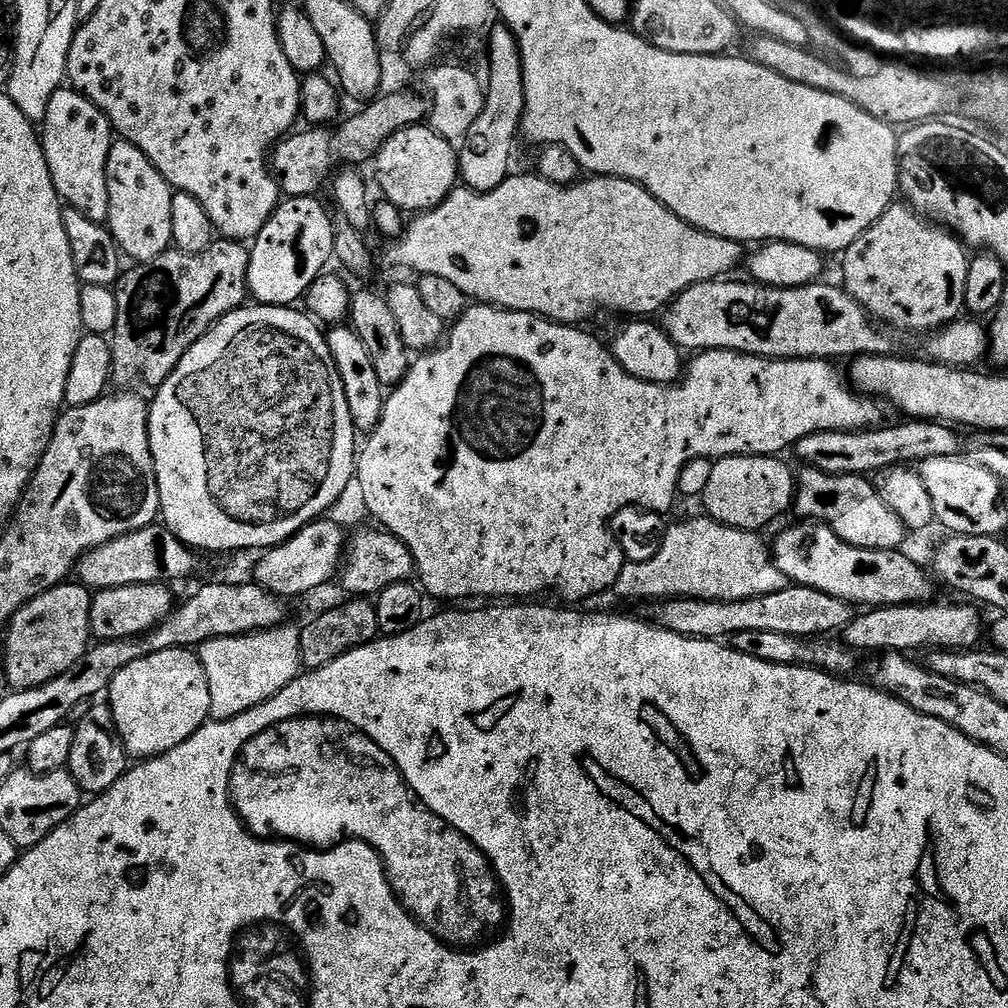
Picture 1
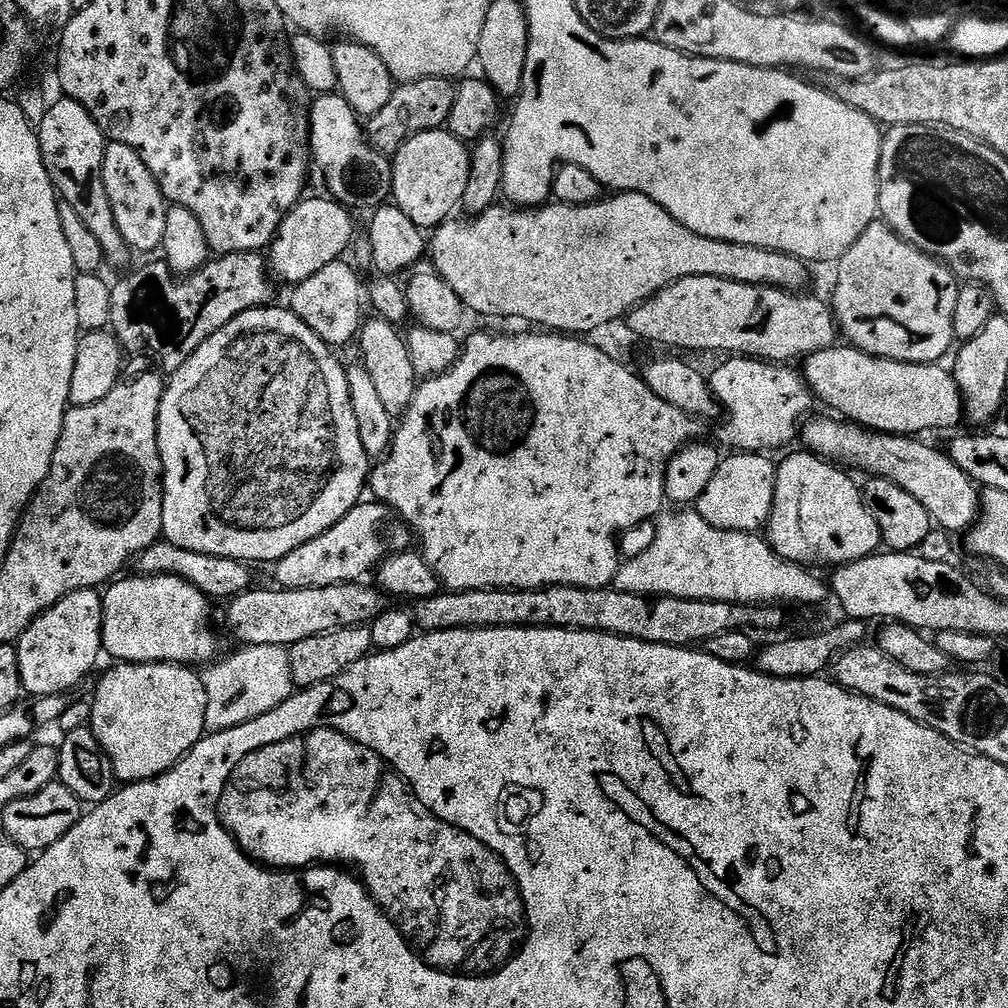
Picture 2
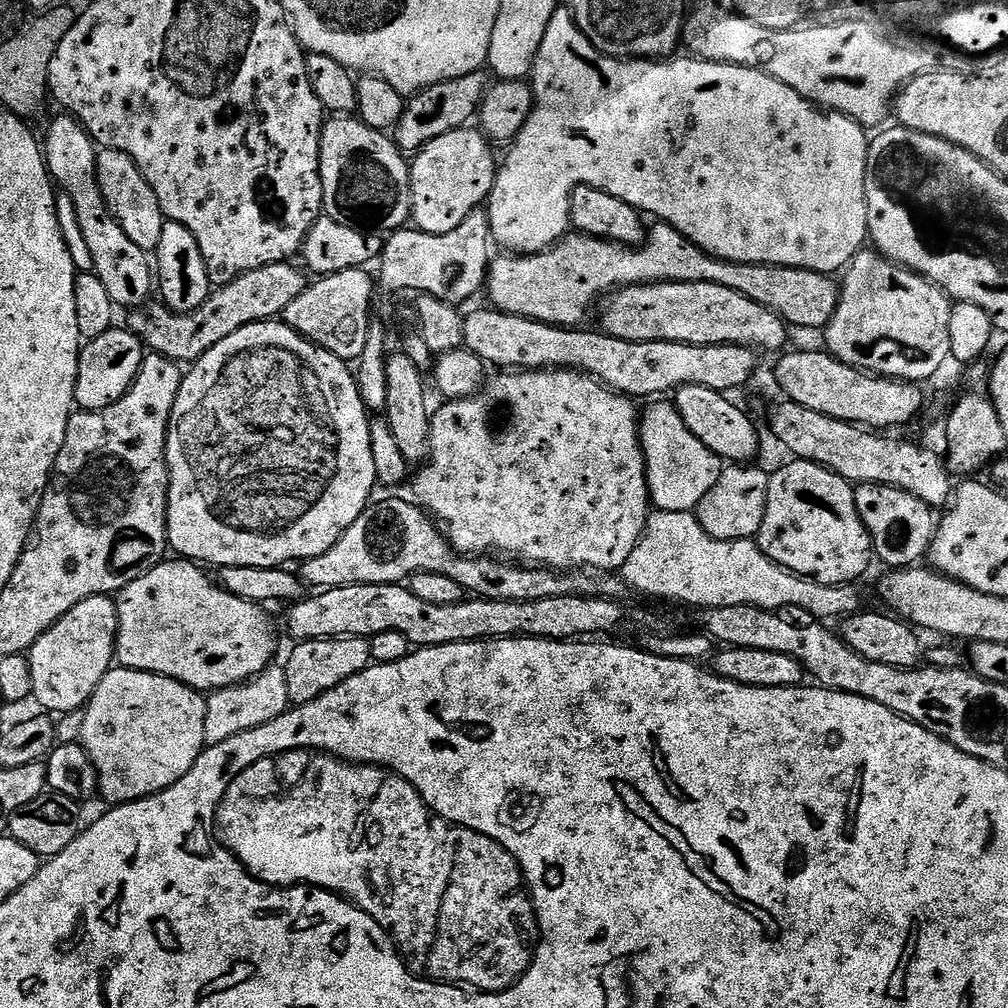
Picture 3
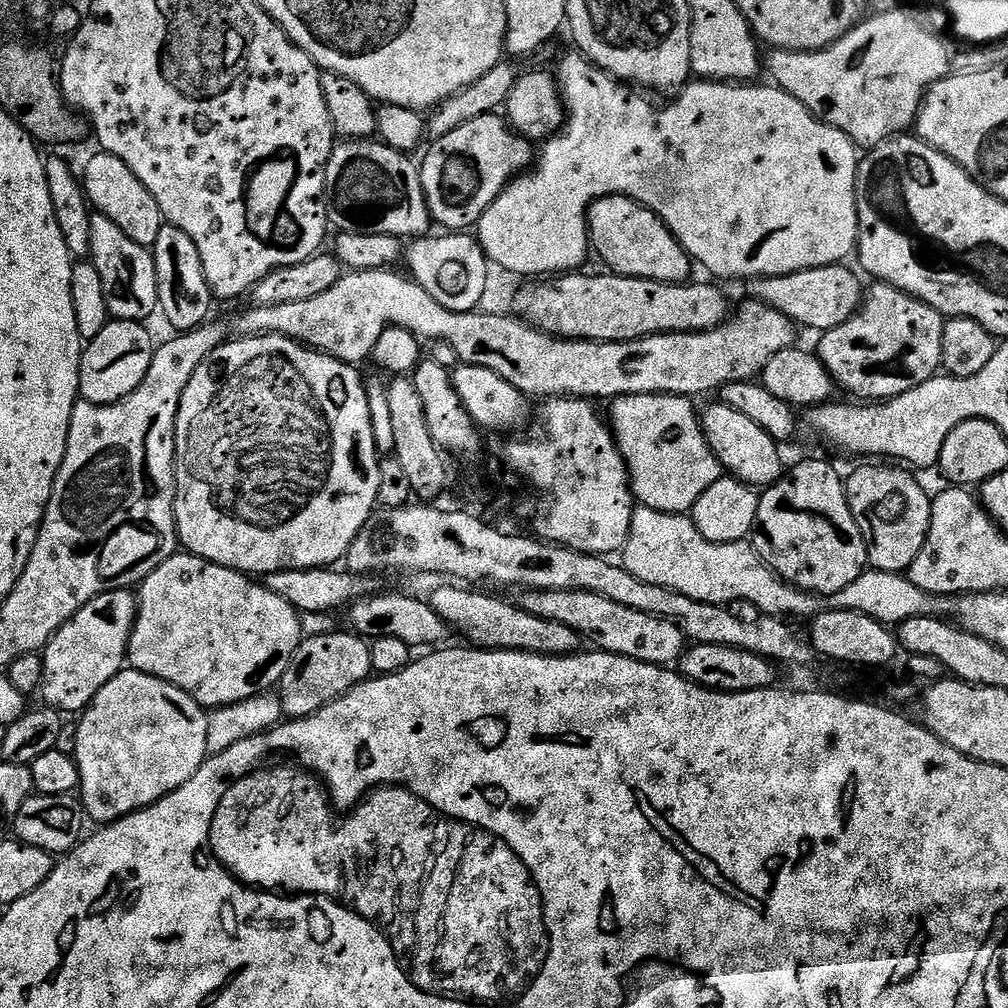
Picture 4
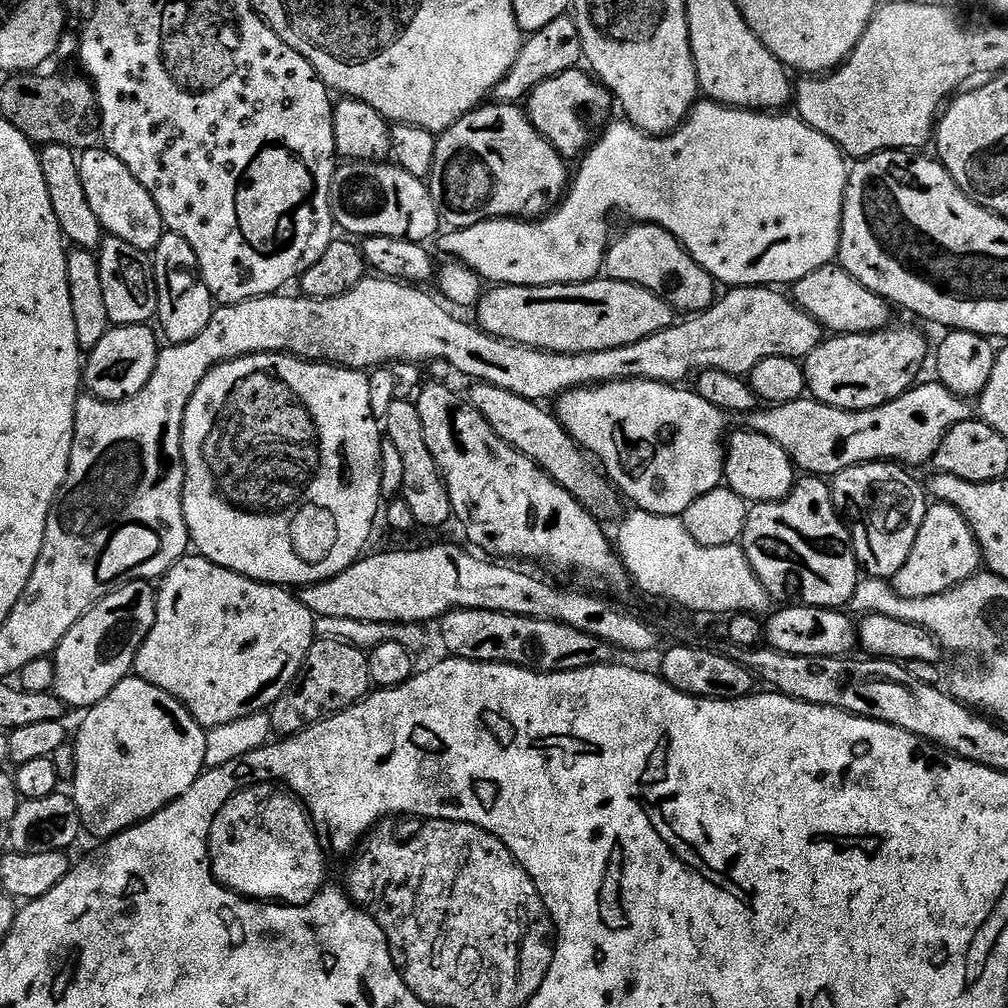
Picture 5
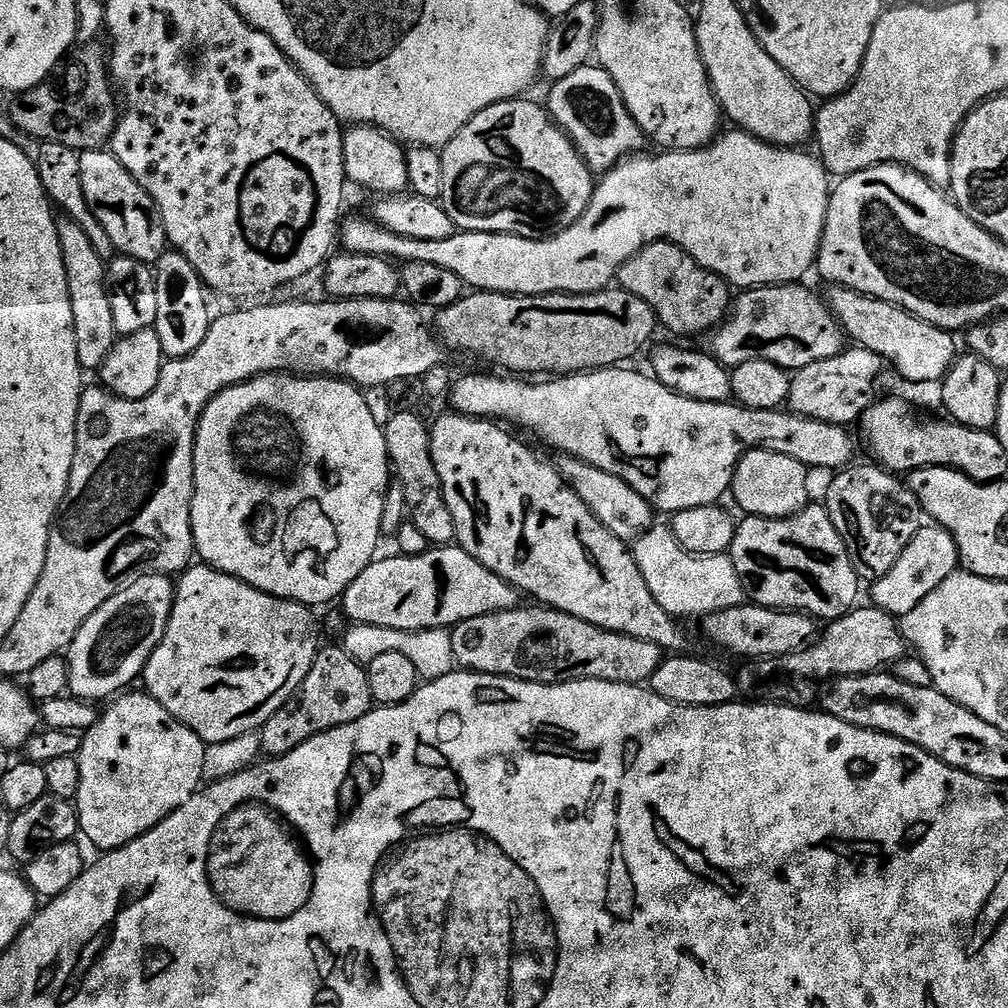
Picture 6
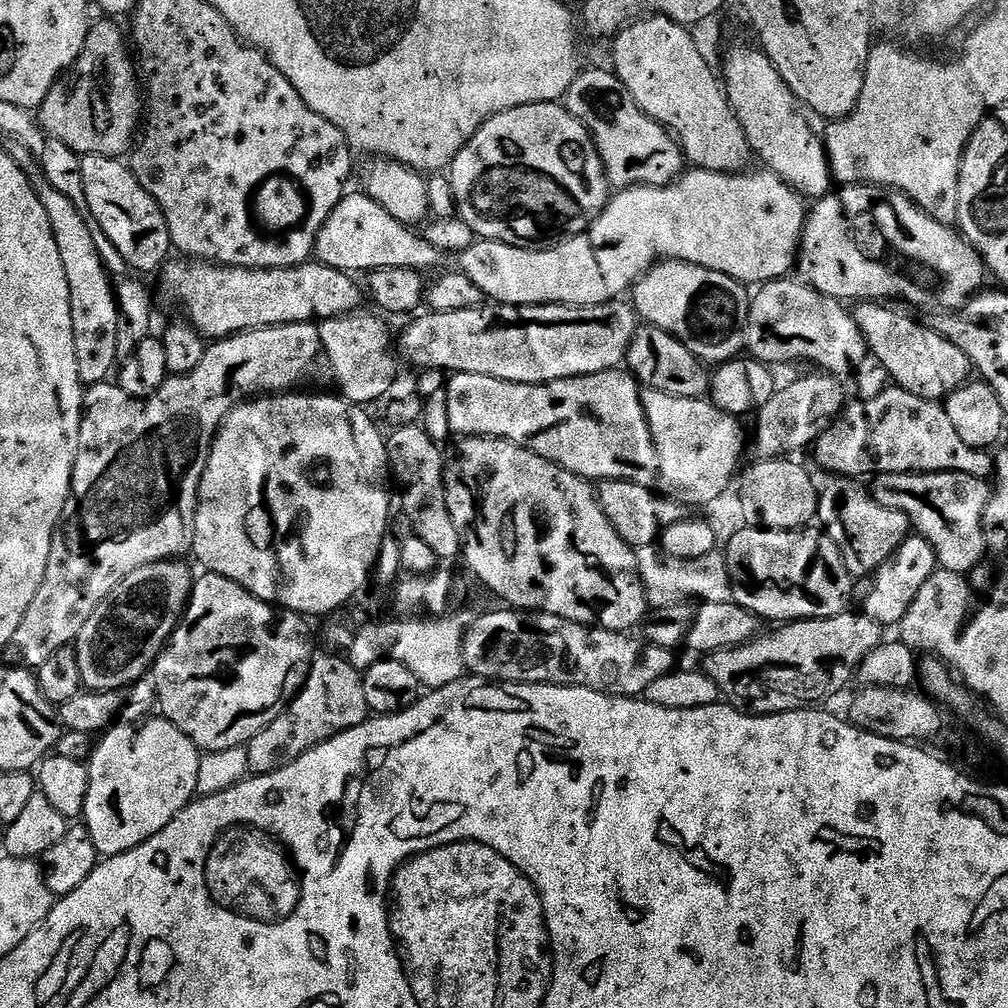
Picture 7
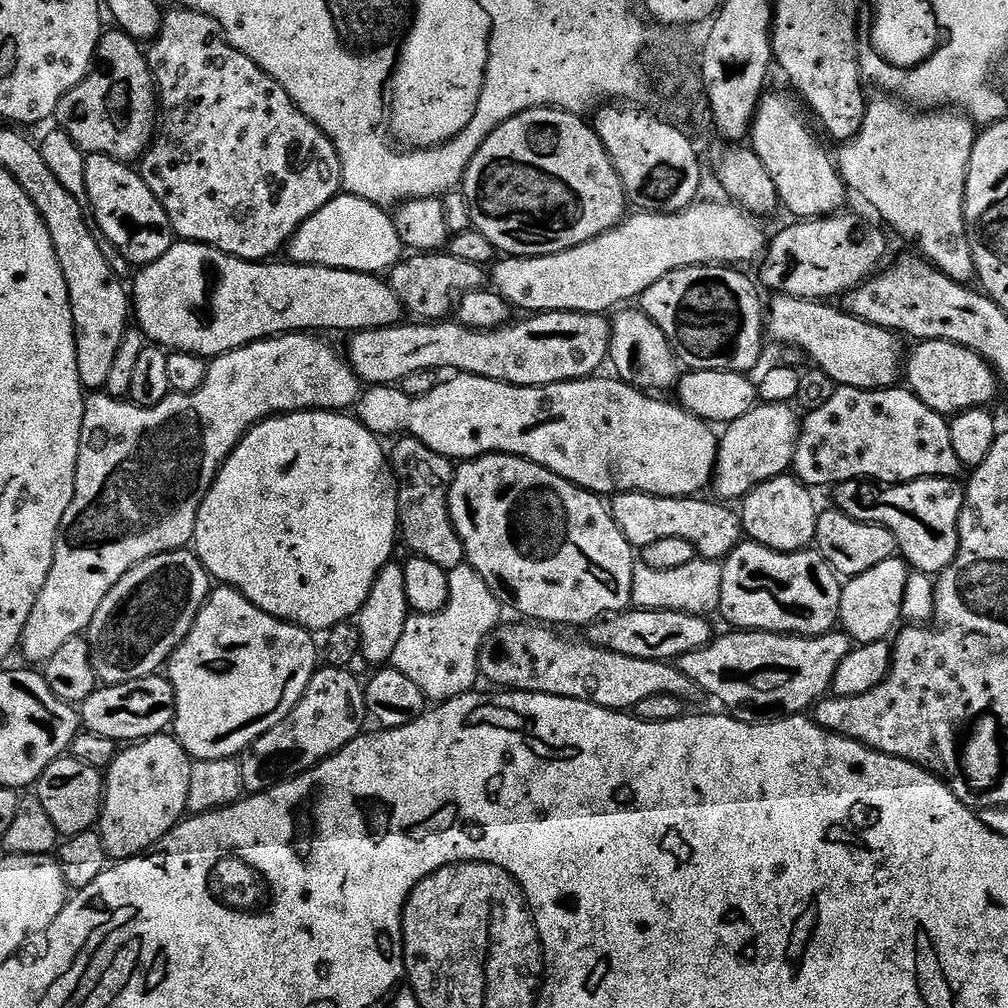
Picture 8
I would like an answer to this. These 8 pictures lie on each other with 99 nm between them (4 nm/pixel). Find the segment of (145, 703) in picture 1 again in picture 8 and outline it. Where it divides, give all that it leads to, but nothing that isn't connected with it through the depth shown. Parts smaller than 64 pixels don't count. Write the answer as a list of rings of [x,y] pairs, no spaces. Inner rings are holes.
[[[161,734],[145,740],[129,743],[125,750],[117,751],[112,764],[104,776],[104,804],[100,808],[98,831],[100,841],[104,844],[105,857],[113,861],[129,860],[148,851],[162,839],[175,824],[185,819],[188,812],[188,795],[190,794],[190,770],[193,759],[184,747],[178,743],[175,735]]]

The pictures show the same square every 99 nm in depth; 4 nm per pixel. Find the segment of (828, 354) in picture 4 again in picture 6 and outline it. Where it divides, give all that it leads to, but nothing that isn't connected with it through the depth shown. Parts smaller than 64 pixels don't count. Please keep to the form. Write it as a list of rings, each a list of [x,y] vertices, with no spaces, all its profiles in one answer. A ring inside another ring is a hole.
[[[849,347],[834,358],[810,362],[810,366],[795,369],[787,407],[798,416],[821,420],[827,424],[852,426],[864,411],[878,399],[876,383],[886,369],[886,361],[868,348]]]

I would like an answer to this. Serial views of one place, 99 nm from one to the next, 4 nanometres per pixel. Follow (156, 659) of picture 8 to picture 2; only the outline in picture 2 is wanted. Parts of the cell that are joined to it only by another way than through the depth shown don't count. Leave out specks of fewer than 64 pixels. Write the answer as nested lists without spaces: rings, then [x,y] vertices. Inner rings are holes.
[[[83,588],[77,592],[71,592],[66,594],[66,598],[62,598],[52,608],[47,608],[41,616],[36,616],[32,622],[30,622],[28,629],[20,635],[19,640],[16,641],[16,654],[18,656],[18,674],[22,680],[22,686],[25,693],[32,698],[39,698],[42,696],[62,696],[71,693],[71,688],[76,687],[84,678],[88,675],[92,667],[99,662],[100,656],[102,657],[102,649],[104,643],[102,642],[102,618],[104,617],[104,598],[103,595],[95,588]]]

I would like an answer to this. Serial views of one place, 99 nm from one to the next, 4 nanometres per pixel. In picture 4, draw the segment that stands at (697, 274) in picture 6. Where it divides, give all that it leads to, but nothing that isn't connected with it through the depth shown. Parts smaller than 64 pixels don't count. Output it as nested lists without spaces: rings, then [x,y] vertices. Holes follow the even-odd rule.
[[[603,196],[588,207],[588,239],[593,253],[600,255],[607,271],[614,276],[629,276],[643,280],[657,280],[663,284],[686,284],[693,279],[694,261],[688,251],[674,238],[674,234],[664,224],[654,210],[642,206],[629,196]]]

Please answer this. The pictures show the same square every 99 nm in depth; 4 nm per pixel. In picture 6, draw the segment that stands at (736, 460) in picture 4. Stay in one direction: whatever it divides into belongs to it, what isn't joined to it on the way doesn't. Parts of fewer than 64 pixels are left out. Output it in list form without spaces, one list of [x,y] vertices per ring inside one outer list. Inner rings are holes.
[[[750,448],[736,463],[730,496],[736,499],[744,516],[790,518],[810,503],[808,476],[810,469],[794,458],[786,458],[786,454],[774,454],[774,450],[765,448]]]

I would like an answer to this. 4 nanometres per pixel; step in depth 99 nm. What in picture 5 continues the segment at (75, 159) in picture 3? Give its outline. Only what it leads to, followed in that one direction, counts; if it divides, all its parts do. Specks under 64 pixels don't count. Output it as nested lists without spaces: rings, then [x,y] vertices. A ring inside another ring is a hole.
[[[105,235],[98,249],[98,259],[109,325],[148,324],[155,321],[158,290],[153,257],[138,250],[138,246],[130,246],[130,242],[122,242],[122,238]]]

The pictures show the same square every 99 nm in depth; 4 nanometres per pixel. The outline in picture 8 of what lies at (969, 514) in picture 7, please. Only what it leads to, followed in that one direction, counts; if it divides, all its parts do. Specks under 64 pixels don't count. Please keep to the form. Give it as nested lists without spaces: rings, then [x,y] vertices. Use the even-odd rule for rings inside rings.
[[[926,476],[923,480],[907,480],[904,484],[889,484],[887,486],[871,480],[848,480],[844,484],[835,485],[835,507],[845,512],[850,518],[867,524],[877,524],[890,534],[894,534],[901,557],[915,571],[925,572],[935,577],[945,572],[954,563],[960,545],[960,515],[964,506],[964,488],[956,485],[957,481],[942,476]]]

